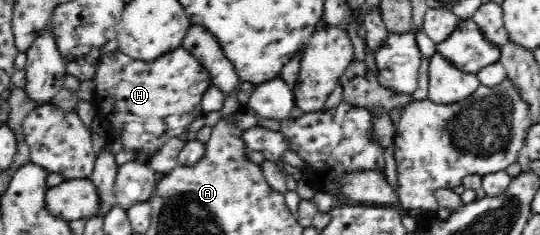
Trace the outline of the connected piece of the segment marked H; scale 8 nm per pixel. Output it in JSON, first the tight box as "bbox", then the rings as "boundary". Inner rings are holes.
{"bbox":[93,46,211,166],"boundary":[[[182,46],[148,62],[136,61],[120,53],[119,50],[108,53],[98,63],[98,69],[96,69],[93,80],[95,83],[93,101],[98,108],[96,115],[105,125],[108,125],[107,131],[110,140],[120,143],[121,150],[124,153],[132,153],[135,161],[148,166],[151,165],[152,157],[168,139],[184,133],[188,125],[198,115],[204,113],[201,101],[211,84],[208,71]]]}

